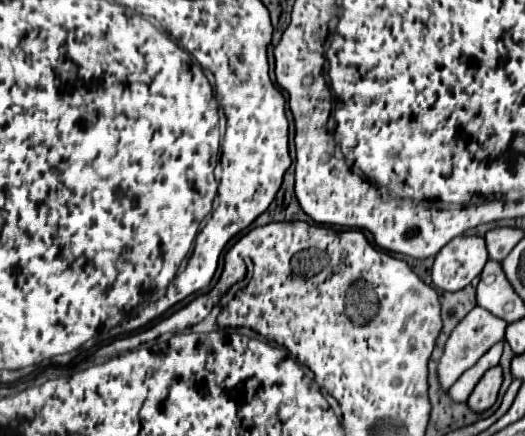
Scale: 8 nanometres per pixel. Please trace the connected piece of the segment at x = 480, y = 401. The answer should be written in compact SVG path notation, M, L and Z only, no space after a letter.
M493 366L487 374L483 374L483 378L479 380L479 384L475 386L473 394L467 400L467 404L471 406L471 410L475 410L475 412L489 410L495 404L495 400L497 400L501 382L503 382L503 370L501 370L501 366Z

